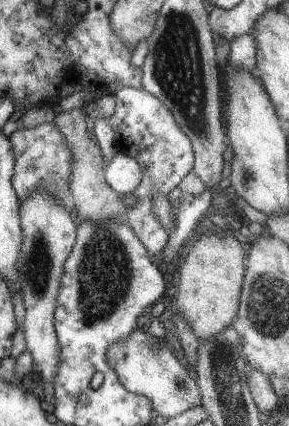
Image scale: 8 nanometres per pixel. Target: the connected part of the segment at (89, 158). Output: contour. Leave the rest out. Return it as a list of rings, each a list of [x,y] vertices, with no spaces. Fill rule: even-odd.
[[[64,110],[56,115],[53,123],[59,127],[59,133],[63,135],[65,143],[69,145],[71,153],[71,179],[69,179],[69,191],[73,195],[75,207],[77,207],[81,219],[93,219],[93,221],[105,221],[105,219],[122,220],[123,208],[122,195],[115,193],[105,179],[105,165],[103,155],[98,145],[87,134],[87,115],[83,110]]]

